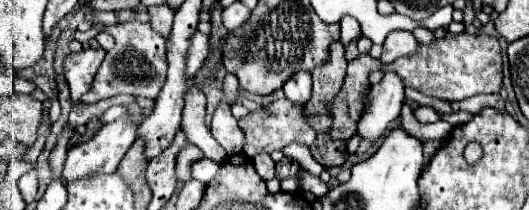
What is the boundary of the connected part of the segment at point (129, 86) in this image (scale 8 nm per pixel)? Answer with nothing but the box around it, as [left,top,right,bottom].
[82,20,168,104]

